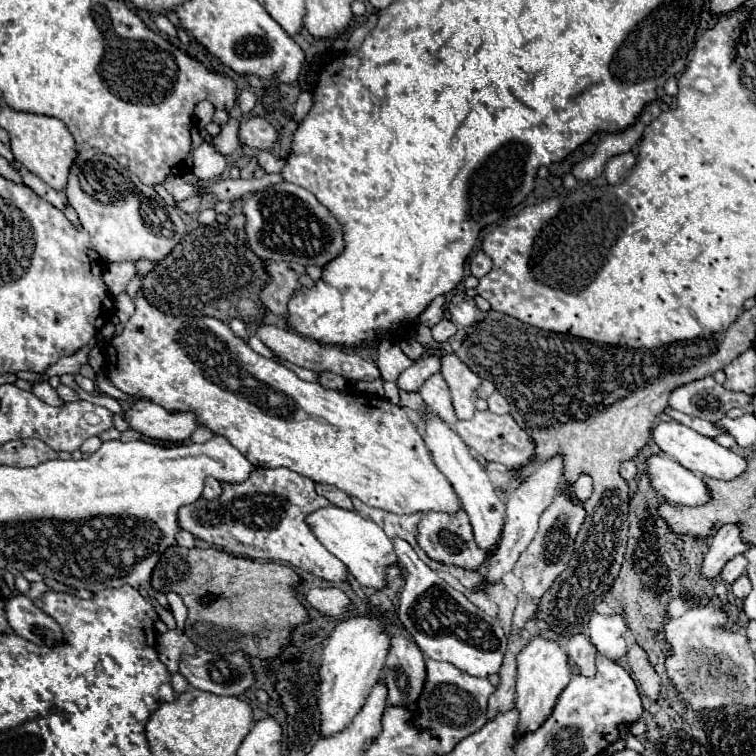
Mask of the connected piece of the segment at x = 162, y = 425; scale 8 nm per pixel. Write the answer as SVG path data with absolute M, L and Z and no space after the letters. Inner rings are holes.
M136 401L128 409L128 423L146 437L170 443L190 439L194 429L200 425L194 411L166 411L162 405L152 401Z

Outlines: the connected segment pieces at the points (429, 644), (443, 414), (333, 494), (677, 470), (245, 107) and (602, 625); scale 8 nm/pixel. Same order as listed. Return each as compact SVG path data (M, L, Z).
M394 539L394 549L406 569L406 583L400 591L396 617L412 635L424 657L448 661L460 671L476 677L498 673L502 655L506 651L506 635L496 619L486 615L482 609L470 603L466 595L452 589L444 579L440 579L426 563L418 559L414 549L406 541Z
M440 373L432 375L418 391L426 403L426 407L430 407L430 411L434 411L440 419L444 419L448 425L456 425L458 419L454 415L452 409L452 401L450 401L450 391L448 385L444 381L444 377Z
M316 483L316 491L318 491L320 495L324 495L326 499L330 499L330 503L334 503L336 507L342 507L342 509L354 511L354 505L352 505L350 495L346 495L346 493L344 493L344 491L340 491L338 487L334 487L334 485L322 485L322 483Z
M654 455L648 461L652 487L672 505L706 505L710 489L702 475L692 473L666 455Z
M244 89L244 91L240 93L240 97L238 97L238 105L240 105L240 109L242 109L244 113L250 113L250 111L252 111L252 107L254 107L254 103L256 103L254 93Z
M594 615L588 631L594 647L610 659L620 659L628 651L630 631L622 615Z

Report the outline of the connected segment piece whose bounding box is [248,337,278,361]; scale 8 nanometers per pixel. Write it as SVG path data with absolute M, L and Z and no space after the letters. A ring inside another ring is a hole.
M250 337L248 339L248 345L250 345L250 349L252 351L256 351L256 353L260 353L260 355L264 355L264 357L268 357L268 359L274 359L274 361L278 361L278 357L274 355L274 351L270 351L258 337Z

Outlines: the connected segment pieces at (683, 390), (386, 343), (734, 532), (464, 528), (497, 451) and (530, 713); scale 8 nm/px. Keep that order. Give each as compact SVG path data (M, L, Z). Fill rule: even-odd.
M704 377L692 383L686 383L672 391L670 407L692 417L706 421L720 421L734 407L748 407L752 401L750 395L742 391L730 391L714 381L714 377Z
M386 337L386 339L382 339L382 343L378 345L378 361L376 361L376 365L378 365L384 381L396 381L398 375L400 375L404 369L408 369L412 363L414 363L414 361L408 359L408 357L402 353L398 341Z
M726 523L718 529L718 533L710 539L710 549L702 563L702 575L704 577L716 577L722 567L736 555L748 551L752 543L742 541L742 531L738 523Z
M436 511L424 513L422 521L418 523L416 541L418 541L420 549L424 549L430 559L444 563L444 565L456 565L456 567L462 567L462 569L468 569L468 571L476 571L486 559L484 551L474 541L472 527L470 527L466 511L458 511L454 515L436 513Z
M488 409L486 411L476 411L472 419L460 421L454 429L466 441L466 445L470 445L472 449L476 449L486 461L502 463L510 471L526 467L534 459L534 441L532 441L532 437L524 429L520 429L516 425L514 417L510 413L496 415L496 413L488 411Z
M558 635L552 639L542 639L542 637L532 637L526 647L518 653L518 679L516 679L516 707L520 711L520 721L518 721L518 733L534 731L546 715L554 709L554 703L562 689L570 683L572 669L570 669L570 659L564 653L564 649L558 643Z

